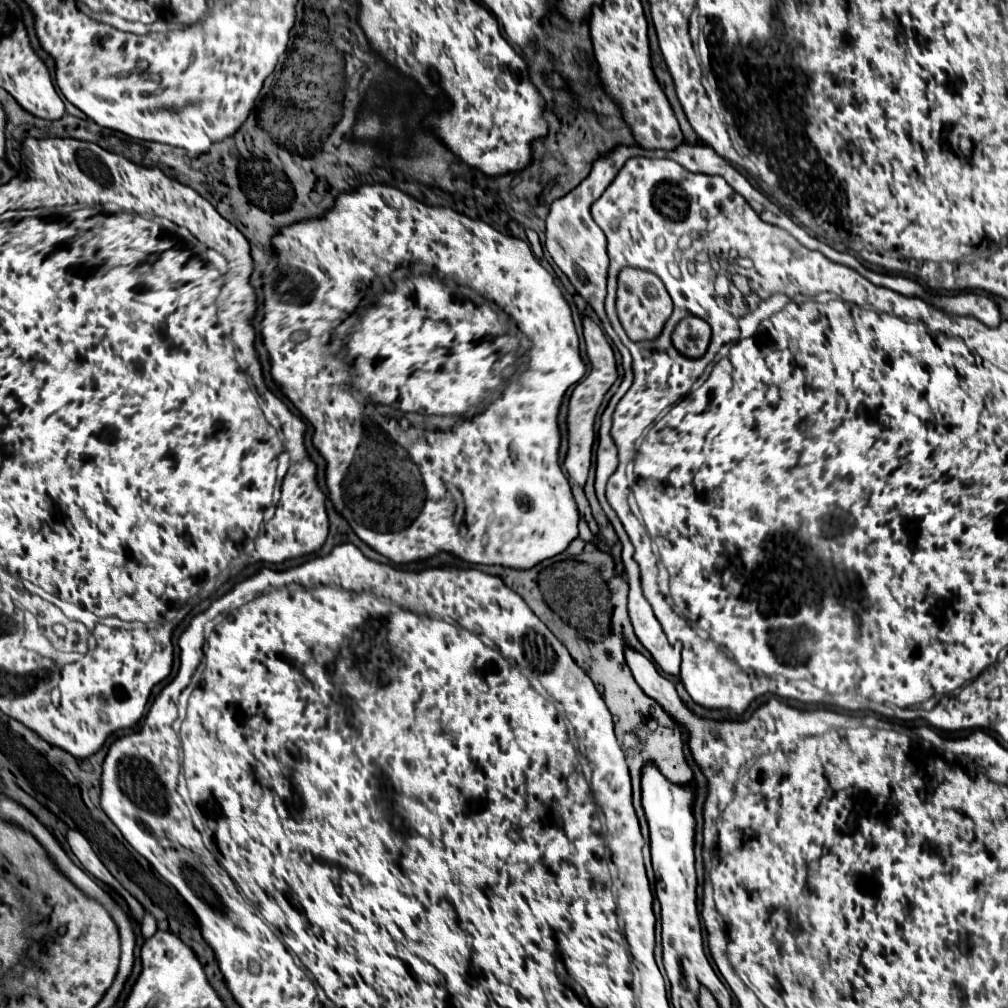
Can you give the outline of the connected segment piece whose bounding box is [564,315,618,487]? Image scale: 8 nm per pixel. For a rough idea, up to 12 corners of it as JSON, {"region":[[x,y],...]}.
{"region":[[582,317],[592,365],[568,403],[566,469],[584,487],[594,419],[618,379],[602,327]]}

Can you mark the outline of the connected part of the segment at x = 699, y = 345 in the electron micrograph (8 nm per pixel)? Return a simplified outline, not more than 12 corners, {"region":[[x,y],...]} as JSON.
{"region":[[700,317],[682,319],[674,347],[688,359],[710,345],[710,325]]}

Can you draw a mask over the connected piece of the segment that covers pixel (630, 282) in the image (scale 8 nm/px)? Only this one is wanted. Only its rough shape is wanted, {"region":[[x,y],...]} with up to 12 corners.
{"region":[[652,271],[618,275],[618,317],[632,341],[654,339],[672,299]]}

